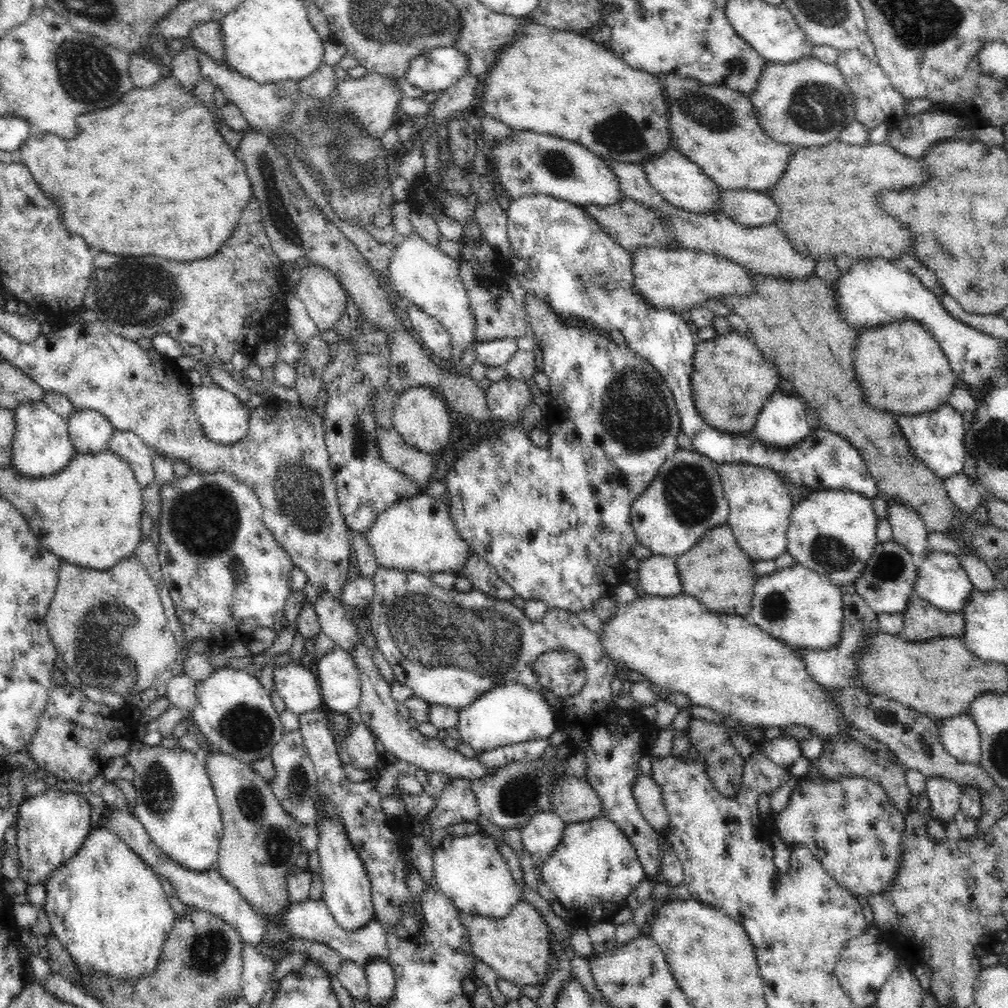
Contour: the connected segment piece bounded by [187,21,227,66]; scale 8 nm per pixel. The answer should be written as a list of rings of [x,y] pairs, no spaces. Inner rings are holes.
[[[218,21],[210,23],[198,23],[188,34],[188,39],[194,42],[198,50],[202,49],[204,53],[212,57],[216,63],[225,64],[224,45],[222,45],[222,27]]]

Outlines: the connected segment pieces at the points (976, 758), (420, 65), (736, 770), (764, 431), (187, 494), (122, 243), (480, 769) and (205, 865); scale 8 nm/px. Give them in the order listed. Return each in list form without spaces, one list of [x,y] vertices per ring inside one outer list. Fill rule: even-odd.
[[[968,714],[943,719],[939,739],[946,752],[958,762],[979,764],[981,759],[979,726]]]
[[[449,46],[434,48],[415,56],[404,78],[426,93],[438,92],[452,86],[470,72],[470,57],[462,50]]]
[[[692,717],[690,719],[689,737],[691,742],[695,744],[698,754],[706,757],[707,773],[714,788],[723,797],[728,797],[729,799],[741,796],[743,770],[750,762],[748,759],[743,759],[740,753],[736,751],[727,730],[720,725],[716,725],[714,722]]]
[[[780,390],[762,406],[752,433],[769,448],[788,449],[798,446],[812,430],[806,419],[804,399]]]
[[[218,471],[212,475],[193,475],[172,478],[160,488],[162,513],[157,544],[162,582],[173,600],[174,612],[182,621],[183,635],[188,641],[244,641],[260,627],[280,631],[286,599],[292,593],[288,572],[295,567],[287,551],[263,524],[263,509],[257,495],[234,476]],[[237,562],[246,578],[237,584],[230,564]]]
[[[160,77],[153,87],[134,88],[128,91],[120,104],[112,104],[112,108],[90,112],[88,116],[80,116],[80,136],[72,140],[64,140],[66,137],[56,136],[48,133],[33,132],[24,140],[17,154],[21,156],[23,163],[30,169],[32,176],[44,189],[46,195],[54,198],[60,196],[64,204],[68,204],[68,228],[76,232],[78,236],[84,236],[92,248],[100,252],[116,252],[116,254],[130,254],[130,256],[162,256],[176,262],[192,262],[198,259],[207,259],[224,248],[224,244],[231,239],[233,230],[238,224],[240,210],[246,206],[250,198],[250,180],[244,170],[244,162],[234,156],[234,152],[228,148],[216,125],[212,122],[210,108],[204,108],[202,102],[190,94],[187,87],[184,87],[175,77]]]
[[[361,635],[359,638],[358,646],[354,650],[348,650],[358,667],[361,680],[361,699],[357,706],[357,716],[360,720],[367,722],[368,726],[371,726],[372,734],[375,734],[376,740],[382,742],[387,755],[393,754],[398,759],[405,760],[417,768],[422,768],[428,772],[445,774],[454,779],[463,778],[476,781],[486,775],[495,773],[498,768],[486,768],[477,757],[466,757],[457,750],[448,749],[437,737],[430,738],[420,734],[417,729],[413,729],[410,722],[402,717],[398,709],[396,709],[397,701],[392,699],[390,687],[380,676],[378,667],[372,661],[372,653],[364,645]]]
[[[143,741],[132,744],[125,759],[134,768],[133,785],[136,800],[131,806],[133,815],[144,825],[149,838],[167,858],[188,871],[201,872],[212,870],[212,864],[217,861],[219,844],[222,840],[224,823],[220,807],[210,780],[207,768],[200,759],[190,751],[177,744],[172,749],[166,749],[160,744],[146,745]]]

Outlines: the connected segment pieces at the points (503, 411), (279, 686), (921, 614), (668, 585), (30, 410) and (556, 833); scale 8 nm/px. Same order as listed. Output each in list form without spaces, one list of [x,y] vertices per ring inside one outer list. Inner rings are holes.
[[[504,377],[491,383],[485,397],[492,416],[499,423],[518,427],[522,412],[534,402],[528,382],[515,377]]]
[[[289,661],[273,670],[274,687],[294,714],[312,712],[324,707],[317,675],[308,668]]]
[[[920,597],[910,598],[908,608],[901,615],[903,631],[900,635],[913,643],[940,637],[960,637],[966,628],[962,614],[942,611]]]
[[[653,554],[640,559],[638,580],[646,595],[653,598],[670,599],[684,594],[676,557]]]
[[[42,400],[33,403],[20,403],[15,413],[15,464],[12,470],[29,478],[48,477],[57,474],[71,463],[76,448],[72,445],[68,432],[67,417],[54,412]]]
[[[540,811],[530,816],[520,828],[525,850],[529,852],[537,869],[538,883],[535,888],[549,903],[556,899],[544,882],[540,868],[546,857],[560,844],[565,822],[554,811]]]

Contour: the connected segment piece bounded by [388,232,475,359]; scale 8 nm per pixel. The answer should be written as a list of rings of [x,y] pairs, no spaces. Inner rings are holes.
[[[415,232],[405,236],[404,242],[393,252],[388,272],[391,278],[392,291],[397,298],[407,304],[411,303],[420,307],[426,314],[435,316],[446,331],[450,333],[450,337],[452,337],[452,356],[455,359],[458,359],[462,352],[468,351],[469,344],[475,343],[473,335],[475,320],[470,312],[467,292],[459,275],[459,260],[448,256],[432,244],[428,244],[424,238]]]

